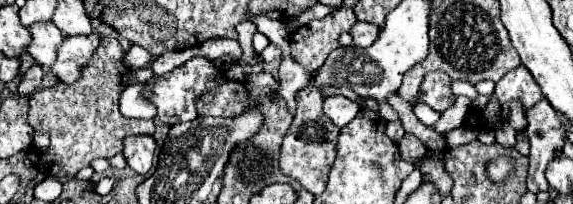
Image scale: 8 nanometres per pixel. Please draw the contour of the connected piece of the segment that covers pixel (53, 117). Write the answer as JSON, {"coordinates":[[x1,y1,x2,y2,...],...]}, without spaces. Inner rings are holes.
{"coordinates":[[102,39,76,83,58,83,56,87,36,91,30,97,28,123,36,131,50,133,50,167,52,175,56,175,62,183,74,179,74,175,82,167,88,167,92,159,110,159,116,153,122,153,122,139,126,135,154,133,154,121,126,119,118,111,118,99,130,75,130,69,122,65,122,57,124,49,116,39]]}

